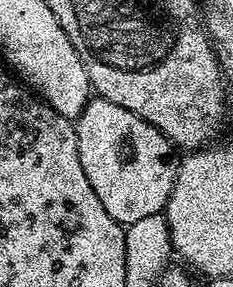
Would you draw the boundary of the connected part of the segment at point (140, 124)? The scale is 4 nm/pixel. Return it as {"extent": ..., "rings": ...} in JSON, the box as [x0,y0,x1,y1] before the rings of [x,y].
{"extent":[74,97,176,224],"rings":[[[92,97],[87,100],[85,109],[79,118],[74,120],[77,133],[77,153],[81,157],[81,169],[85,169],[85,177],[89,177],[89,185],[93,185],[93,193],[97,193],[101,205],[105,205],[105,213],[113,217],[113,221],[129,224],[141,221],[141,217],[153,217],[166,208],[169,197],[173,193],[176,156],[171,156],[173,144],[149,121],[137,117],[137,113],[129,113],[129,109],[121,109],[121,105],[113,105],[113,101]]]}

